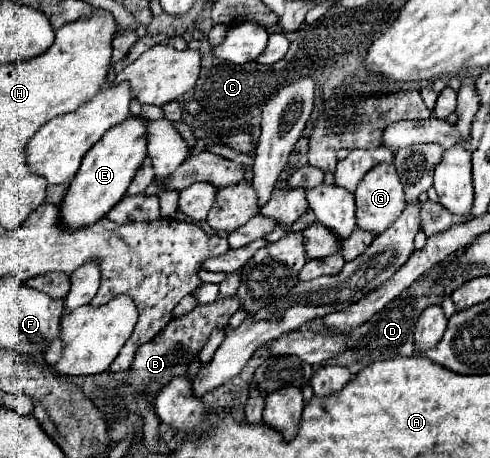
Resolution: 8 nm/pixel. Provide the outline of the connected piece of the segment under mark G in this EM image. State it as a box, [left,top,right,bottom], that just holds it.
[355,163,405,235]

